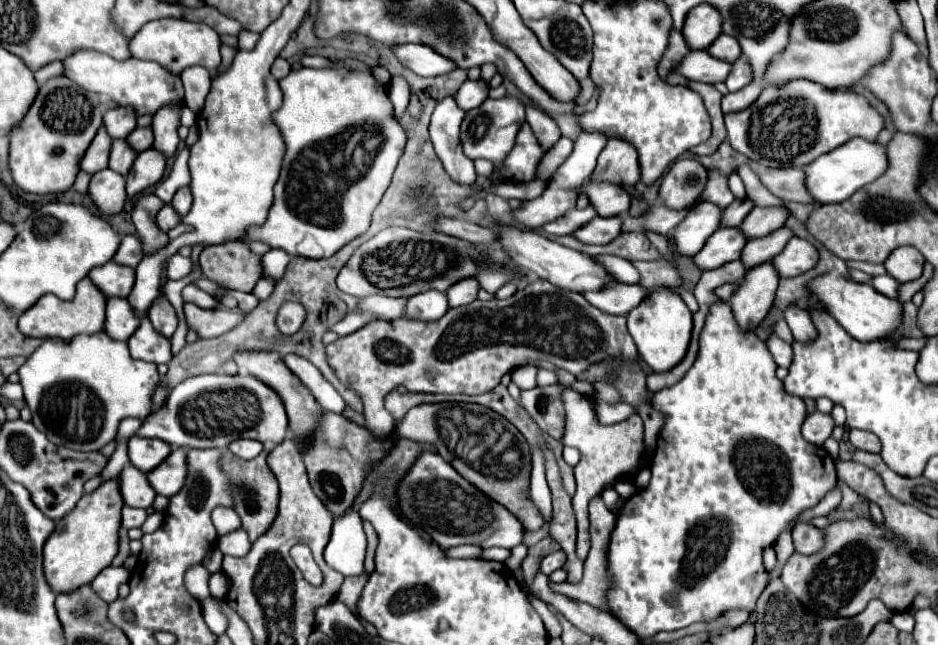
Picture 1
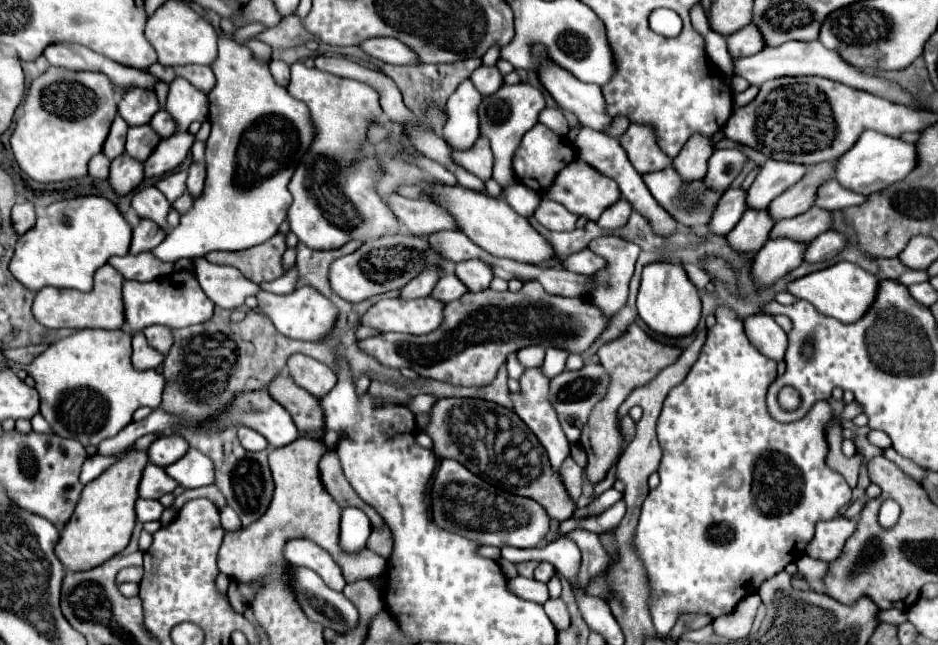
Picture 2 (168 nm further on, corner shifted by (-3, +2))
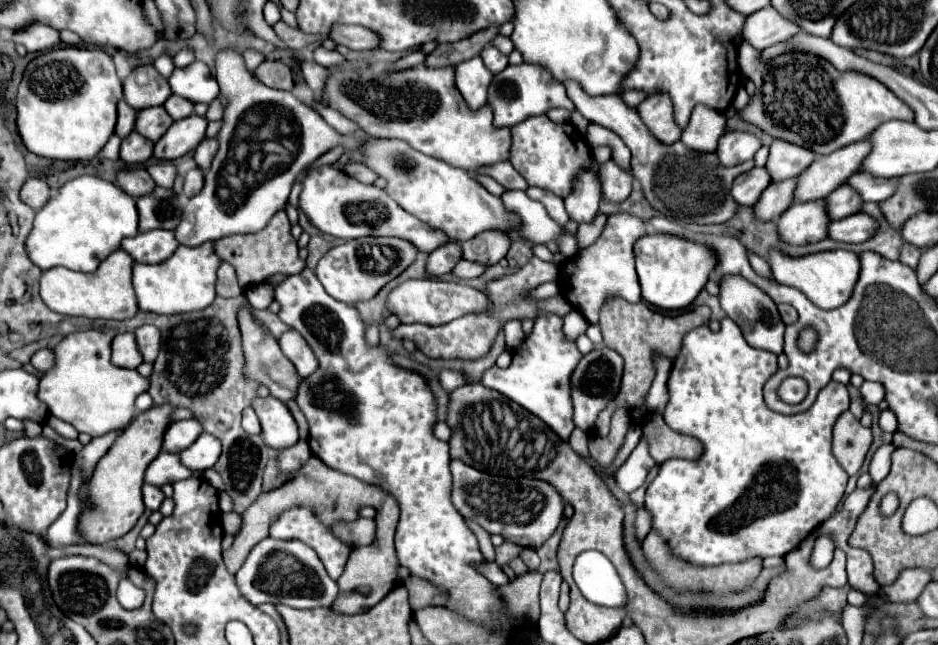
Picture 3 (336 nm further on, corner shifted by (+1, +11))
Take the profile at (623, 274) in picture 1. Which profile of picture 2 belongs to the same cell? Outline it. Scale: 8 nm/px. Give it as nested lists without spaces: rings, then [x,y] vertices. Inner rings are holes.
[[[582,249],[580,253],[574,253],[570,255],[564,263],[562,263],[564,269],[570,269],[570,271],[578,271],[582,275],[594,275],[600,267],[606,267],[606,263],[602,261],[602,257],[598,257],[596,253],[590,253],[590,249]]]

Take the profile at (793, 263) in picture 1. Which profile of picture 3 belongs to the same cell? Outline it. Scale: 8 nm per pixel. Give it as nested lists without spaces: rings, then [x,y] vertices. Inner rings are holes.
[[[858,212],[854,216],[834,220],[834,224],[830,224],[828,228],[828,236],[838,242],[860,244],[860,242],[870,240],[876,234],[876,230],[878,230],[878,222],[872,216]]]

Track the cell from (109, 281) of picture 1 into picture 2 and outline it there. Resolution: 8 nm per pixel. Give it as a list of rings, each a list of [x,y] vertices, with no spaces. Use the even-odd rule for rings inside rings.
[[[152,253],[140,255],[124,255],[124,257],[110,257],[108,265],[112,265],[126,281],[154,281],[156,277],[168,275],[172,271],[172,263],[160,263],[154,259]]]

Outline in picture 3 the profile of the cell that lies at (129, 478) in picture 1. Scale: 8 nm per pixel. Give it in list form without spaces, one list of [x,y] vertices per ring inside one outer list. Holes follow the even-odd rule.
[[[160,452],[158,458],[146,470],[146,482],[156,486],[174,484],[190,476],[192,476],[192,470],[180,462],[180,454],[170,454],[170,452]]]

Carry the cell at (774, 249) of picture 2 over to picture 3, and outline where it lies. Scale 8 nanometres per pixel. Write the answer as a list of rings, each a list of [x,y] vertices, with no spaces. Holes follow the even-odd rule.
[[[826,198],[810,202],[794,202],[780,218],[778,232],[784,242],[790,244],[812,244],[826,238],[830,216]]]

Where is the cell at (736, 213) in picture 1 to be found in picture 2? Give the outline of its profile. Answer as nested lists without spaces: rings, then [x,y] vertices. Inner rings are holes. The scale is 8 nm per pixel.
[[[768,159],[760,167],[760,173],[756,175],[752,187],[748,189],[748,197],[746,197],[748,209],[766,209],[772,199],[776,199],[796,181],[800,181],[804,173],[806,173],[804,165]]]

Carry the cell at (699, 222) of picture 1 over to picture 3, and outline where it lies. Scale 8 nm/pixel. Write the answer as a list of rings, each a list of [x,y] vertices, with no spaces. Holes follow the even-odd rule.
[[[752,168],[750,172],[740,174],[734,180],[732,196],[740,206],[754,206],[758,202],[758,196],[770,186],[770,174],[766,168]]]

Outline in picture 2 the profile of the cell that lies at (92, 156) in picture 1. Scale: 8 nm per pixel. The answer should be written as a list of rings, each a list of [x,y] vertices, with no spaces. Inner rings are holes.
[[[116,115],[116,119],[114,119],[114,123],[112,123],[112,127],[110,127],[108,139],[106,139],[104,147],[102,147],[102,155],[106,155],[110,161],[116,159],[116,157],[120,157],[120,155],[124,153],[126,129],[128,129],[126,121],[124,121],[120,115]]]

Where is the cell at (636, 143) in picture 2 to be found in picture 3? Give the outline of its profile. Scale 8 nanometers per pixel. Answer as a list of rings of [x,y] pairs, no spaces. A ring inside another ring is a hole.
[[[658,92],[658,94],[650,94],[640,106],[638,112],[644,120],[644,124],[648,126],[648,130],[664,144],[672,144],[676,140],[680,140],[680,126],[674,120],[674,106],[670,96],[666,96],[666,92]]]

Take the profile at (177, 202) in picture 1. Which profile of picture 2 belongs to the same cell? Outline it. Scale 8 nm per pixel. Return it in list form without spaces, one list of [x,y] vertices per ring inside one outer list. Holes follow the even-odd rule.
[[[194,163],[194,165],[190,165],[186,189],[188,189],[188,193],[190,193],[194,199],[202,193],[204,177],[206,177],[206,167],[204,167],[204,163]]]

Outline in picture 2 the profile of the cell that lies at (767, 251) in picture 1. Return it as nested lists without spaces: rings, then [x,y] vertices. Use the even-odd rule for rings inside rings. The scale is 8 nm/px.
[[[812,207],[810,211],[798,217],[776,221],[774,229],[770,231],[770,237],[790,237],[792,241],[810,243],[816,235],[828,231],[828,227],[830,227],[830,213],[824,209]]]

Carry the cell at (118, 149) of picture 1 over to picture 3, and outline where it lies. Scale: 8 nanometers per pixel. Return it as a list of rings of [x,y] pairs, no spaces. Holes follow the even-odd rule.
[[[156,106],[156,108],[146,108],[142,112],[138,112],[138,120],[136,120],[136,132],[140,132],[142,136],[150,138],[150,140],[158,140],[170,126],[172,126],[172,118],[166,112],[164,106]]]

